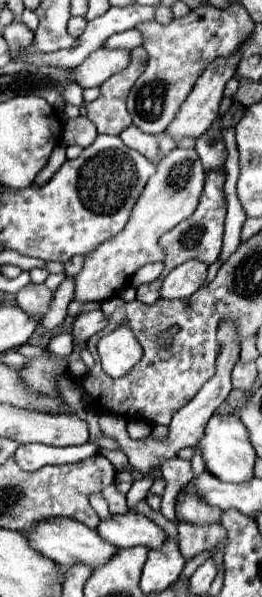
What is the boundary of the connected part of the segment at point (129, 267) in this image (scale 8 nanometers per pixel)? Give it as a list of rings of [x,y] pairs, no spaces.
[[[174,149],[168,153],[168,157],[160,159],[156,173],[148,179],[142,197],[132,209],[126,227],[116,237],[110,237],[84,257],[82,271],[74,277],[74,299],[80,303],[102,303],[112,299],[126,287],[126,281],[142,265],[164,261],[164,253],[158,241],[164,233],[174,229],[196,209],[204,185],[204,175],[206,171],[194,149]]]

